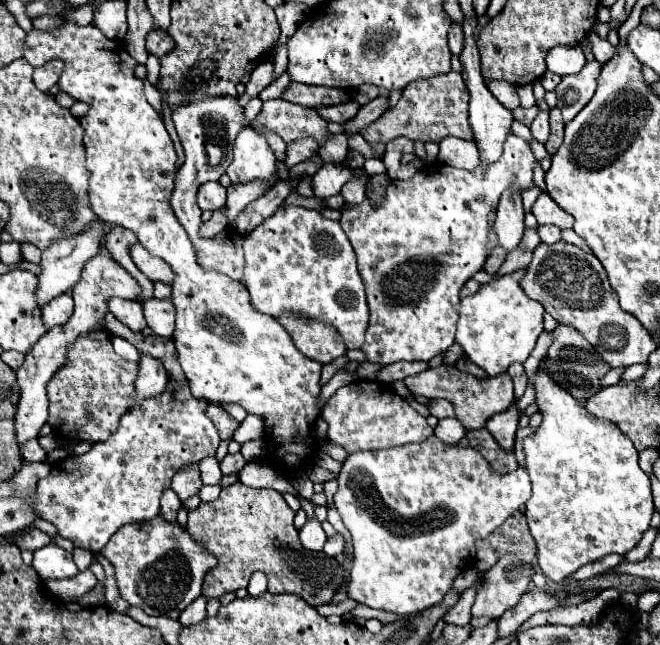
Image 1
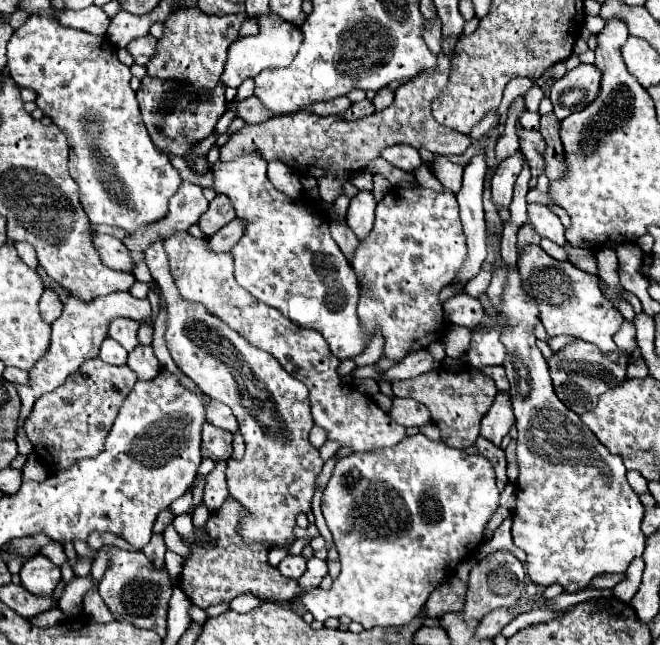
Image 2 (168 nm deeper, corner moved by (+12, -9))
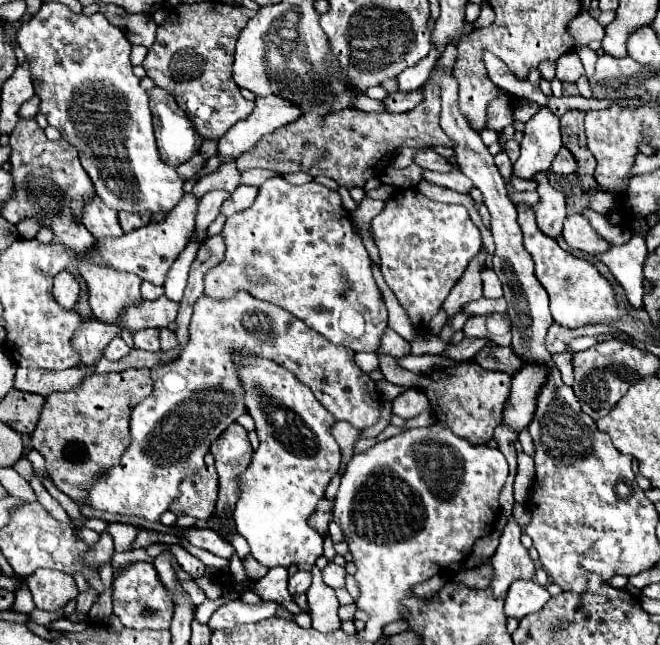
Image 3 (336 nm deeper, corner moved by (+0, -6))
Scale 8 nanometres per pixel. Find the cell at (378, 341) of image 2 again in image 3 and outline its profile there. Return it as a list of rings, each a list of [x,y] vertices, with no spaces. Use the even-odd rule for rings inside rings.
[[[388,328],[386,334],[382,336],[382,346],[378,352],[390,354],[394,358],[402,358],[402,356],[410,354],[410,344],[400,334],[396,334],[392,328]]]

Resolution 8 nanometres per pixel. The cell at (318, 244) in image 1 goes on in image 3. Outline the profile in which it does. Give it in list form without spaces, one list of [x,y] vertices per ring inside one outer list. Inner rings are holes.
[[[270,178],[260,186],[258,198],[250,208],[226,220],[222,236],[226,244],[224,260],[204,276],[206,296],[224,300],[232,298],[236,290],[244,290],[258,300],[288,310],[332,344],[342,344],[352,352],[378,352],[388,328],[388,312],[372,276],[372,260],[354,232],[350,214],[336,190],[328,190],[316,182],[294,186],[284,178]]]

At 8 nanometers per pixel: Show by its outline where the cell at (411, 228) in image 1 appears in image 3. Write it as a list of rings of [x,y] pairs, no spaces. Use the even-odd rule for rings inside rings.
[[[400,188],[400,190],[396,190],[396,192],[386,200],[384,210],[372,220],[372,236],[374,236],[374,242],[376,242],[376,246],[378,246],[378,250],[380,250],[380,258],[382,258],[382,266],[380,266],[380,268],[382,268],[384,280],[386,280],[386,284],[390,286],[390,290],[396,294],[400,306],[402,306],[406,312],[410,312],[410,320],[412,320],[412,324],[414,324],[416,328],[422,328],[423,325],[427,327],[430,320],[440,312],[440,308],[442,308],[446,296],[450,294],[452,286],[462,278],[462,274],[464,274],[468,262],[482,250],[482,236],[480,236],[480,230],[474,226],[474,222],[472,222],[470,216],[468,216],[468,210],[466,210],[464,206],[460,206],[460,204],[442,204],[442,202],[434,202],[434,200],[426,198],[422,192],[418,192],[418,188]]]

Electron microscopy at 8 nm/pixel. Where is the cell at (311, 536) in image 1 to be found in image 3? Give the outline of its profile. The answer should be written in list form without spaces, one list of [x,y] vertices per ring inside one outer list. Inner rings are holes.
[[[296,572],[296,574],[288,580],[288,592],[290,592],[292,596],[304,594],[304,592],[310,588],[310,582],[312,582],[312,576],[310,576],[310,574]]]

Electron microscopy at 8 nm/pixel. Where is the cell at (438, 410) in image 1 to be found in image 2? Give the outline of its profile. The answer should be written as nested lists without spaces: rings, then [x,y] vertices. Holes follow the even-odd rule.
[[[396,397],[392,403],[394,403],[394,407],[392,407],[390,415],[394,417],[394,421],[400,421],[400,425],[420,427],[420,425],[426,425],[432,421],[428,409],[414,399],[398,399]]]

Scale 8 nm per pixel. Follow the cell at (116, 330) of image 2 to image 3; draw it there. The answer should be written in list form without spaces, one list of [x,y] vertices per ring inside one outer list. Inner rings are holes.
[[[148,328],[148,330],[140,330],[134,334],[134,348],[140,350],[148,350],[148,352],[160,352],[160,338],[158,338],[160,330],[156,328]]]

